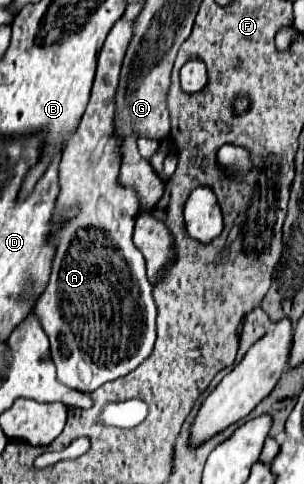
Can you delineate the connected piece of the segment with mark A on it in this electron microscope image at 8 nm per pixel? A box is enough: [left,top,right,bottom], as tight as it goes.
[31,20,173,392]

